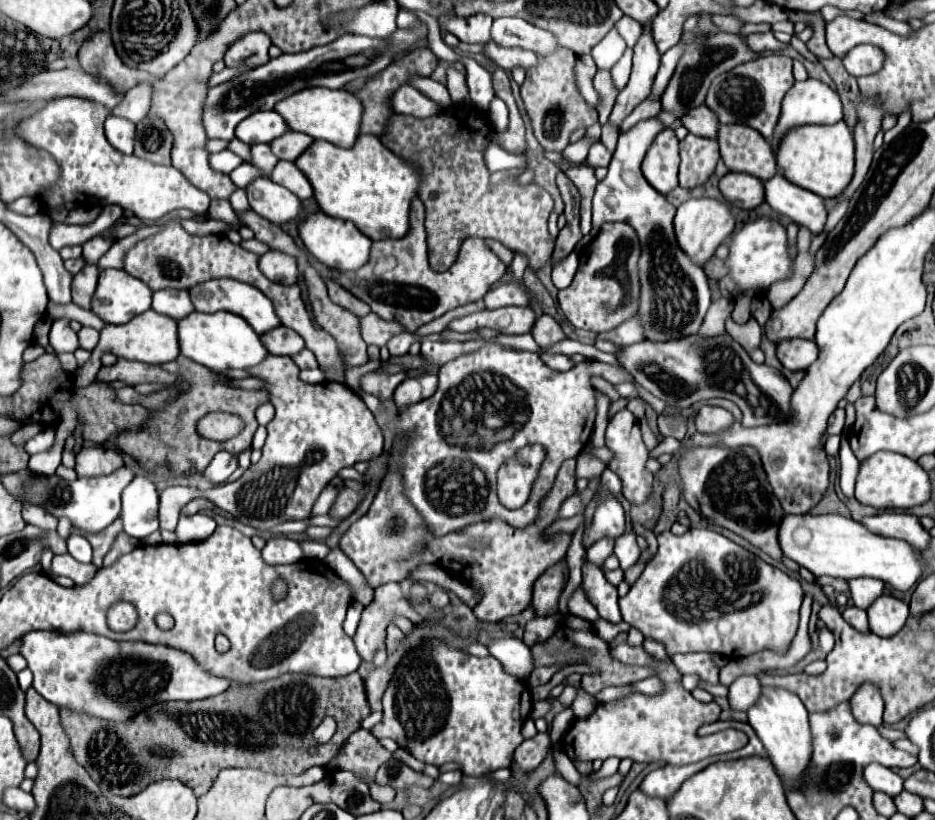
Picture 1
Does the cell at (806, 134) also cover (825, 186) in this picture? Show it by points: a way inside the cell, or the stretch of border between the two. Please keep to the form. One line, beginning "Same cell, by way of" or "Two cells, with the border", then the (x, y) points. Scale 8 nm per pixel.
Same cell, by way of (816, 168)

